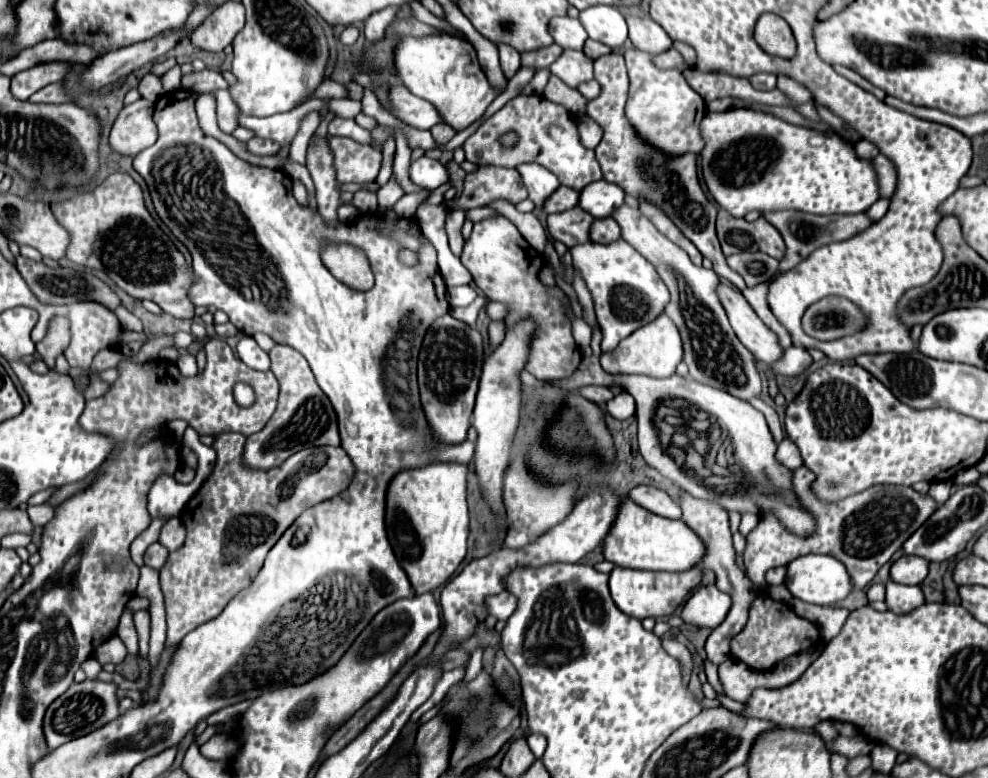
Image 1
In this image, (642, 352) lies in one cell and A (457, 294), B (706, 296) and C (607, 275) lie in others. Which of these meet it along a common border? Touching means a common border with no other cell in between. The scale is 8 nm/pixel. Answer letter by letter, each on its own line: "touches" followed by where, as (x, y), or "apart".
A: apart
B: touches (678, 332)
C: touches (632, 333)

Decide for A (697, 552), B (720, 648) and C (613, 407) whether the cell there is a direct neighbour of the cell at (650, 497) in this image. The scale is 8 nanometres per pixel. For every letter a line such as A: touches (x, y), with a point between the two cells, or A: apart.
A: touches (650, 510)
B: touches (680, 508)
C: apart

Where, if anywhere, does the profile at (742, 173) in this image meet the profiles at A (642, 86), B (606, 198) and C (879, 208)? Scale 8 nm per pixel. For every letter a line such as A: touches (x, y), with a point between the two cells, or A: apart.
A: touches (701, 134)
B: apart
C: touches (871, 204)

